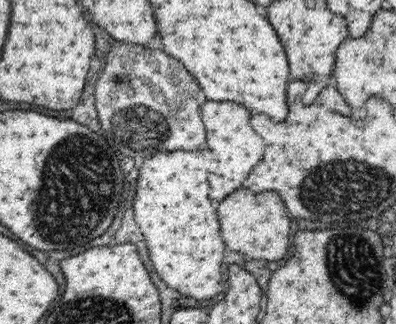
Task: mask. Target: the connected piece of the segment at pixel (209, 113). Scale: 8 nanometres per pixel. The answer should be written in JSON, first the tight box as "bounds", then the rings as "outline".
{"bounds":[201,100,264,200],"outline":[[[202,100],[201,104],[201,118],[206,128],[206,146],[210,148],[210,152],[214,152],[214,156],[218,156],[220,174],[224,174],[224,178],[214,178],[210,184],[214,184],[218,190],[214,192],[214,200],[222,200],[226,198],[226,194],[238,188],[242,180],[248,176],[248,172],[252,170],[252,166],[260,162],[264,152],[264,140],[252,130],[250,114],[244,106],[234,102],[212,102],[212,100],[208,102]]]}

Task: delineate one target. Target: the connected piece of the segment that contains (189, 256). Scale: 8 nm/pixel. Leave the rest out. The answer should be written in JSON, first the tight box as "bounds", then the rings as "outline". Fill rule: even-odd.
{"bounds":[134,152,224,300],"outline":[[[158,152],[140,166],[134,198],[134,220],[144,234],[156,274],[176,292],[196,300],[222,298],[224,242],[216,208],[208,198],[208,166],[204,152]],[[198,174],[198,178],[196,178]],[[172,190],[176,196],[172,196]],[[174,202],[174,206],[172,206]]]}

